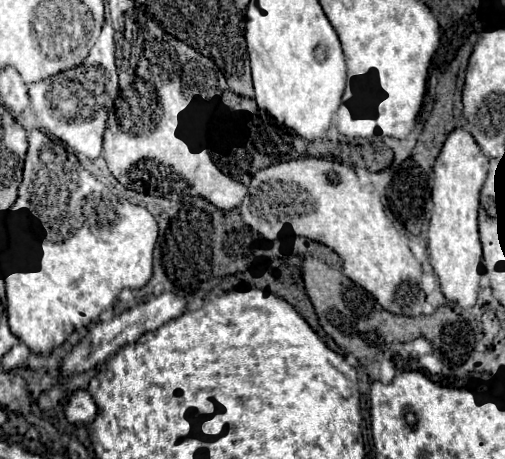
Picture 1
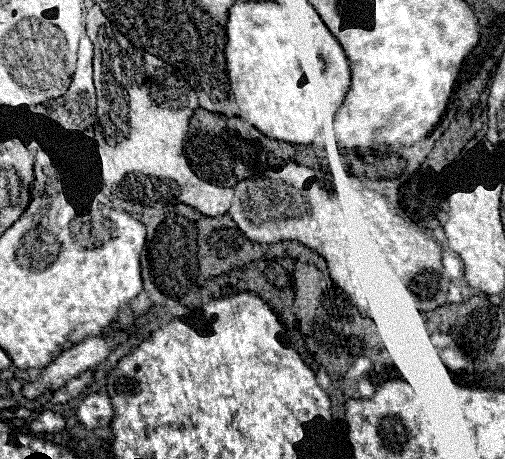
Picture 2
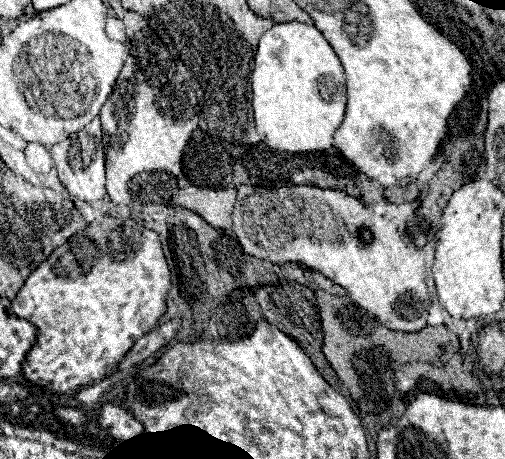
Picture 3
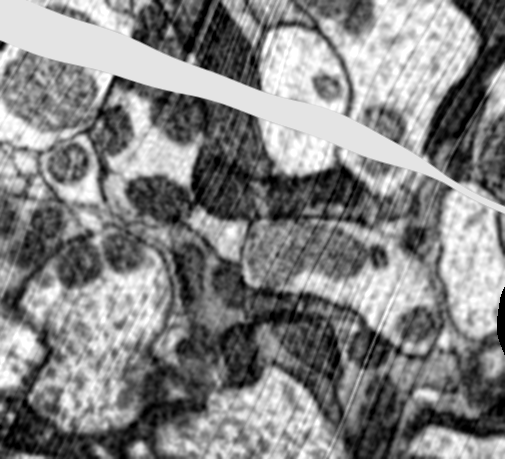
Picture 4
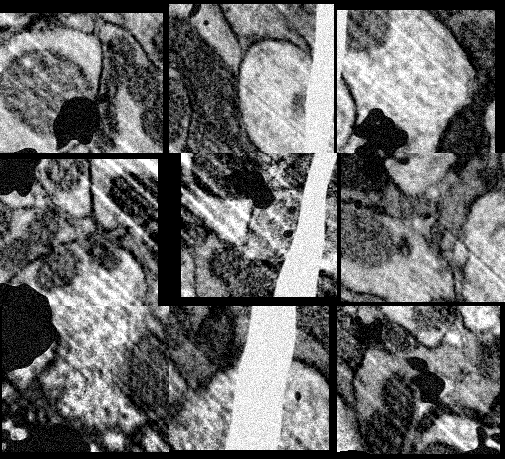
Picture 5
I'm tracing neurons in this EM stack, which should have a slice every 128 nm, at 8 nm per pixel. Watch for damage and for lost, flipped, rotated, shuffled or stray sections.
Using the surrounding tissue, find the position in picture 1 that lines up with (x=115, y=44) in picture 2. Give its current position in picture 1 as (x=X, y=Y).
(x=147, y=32)

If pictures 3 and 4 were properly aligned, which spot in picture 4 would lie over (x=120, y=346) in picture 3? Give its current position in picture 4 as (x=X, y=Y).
(x=117, y=361)

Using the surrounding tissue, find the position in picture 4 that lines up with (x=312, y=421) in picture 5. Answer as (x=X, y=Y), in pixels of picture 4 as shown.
(x=304, y=448)

